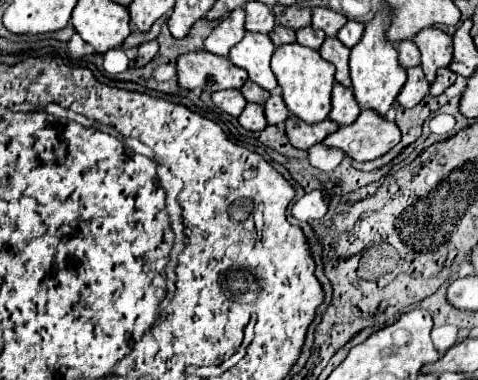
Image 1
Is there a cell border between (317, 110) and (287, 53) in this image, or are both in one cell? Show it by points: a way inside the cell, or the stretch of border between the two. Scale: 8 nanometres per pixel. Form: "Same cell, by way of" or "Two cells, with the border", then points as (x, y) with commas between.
Same cell, by way of (307, 75)

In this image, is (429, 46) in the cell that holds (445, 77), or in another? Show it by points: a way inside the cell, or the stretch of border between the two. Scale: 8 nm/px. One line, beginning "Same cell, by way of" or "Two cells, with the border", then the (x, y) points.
Two cells, with the border (431, 85), (434, 83), (434, 80), (436, 79), (438, 70), (449, 67)

